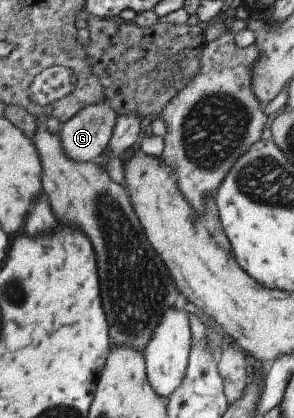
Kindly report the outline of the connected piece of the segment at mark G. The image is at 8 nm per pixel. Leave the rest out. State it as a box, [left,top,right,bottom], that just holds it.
[58,100,116,162]

